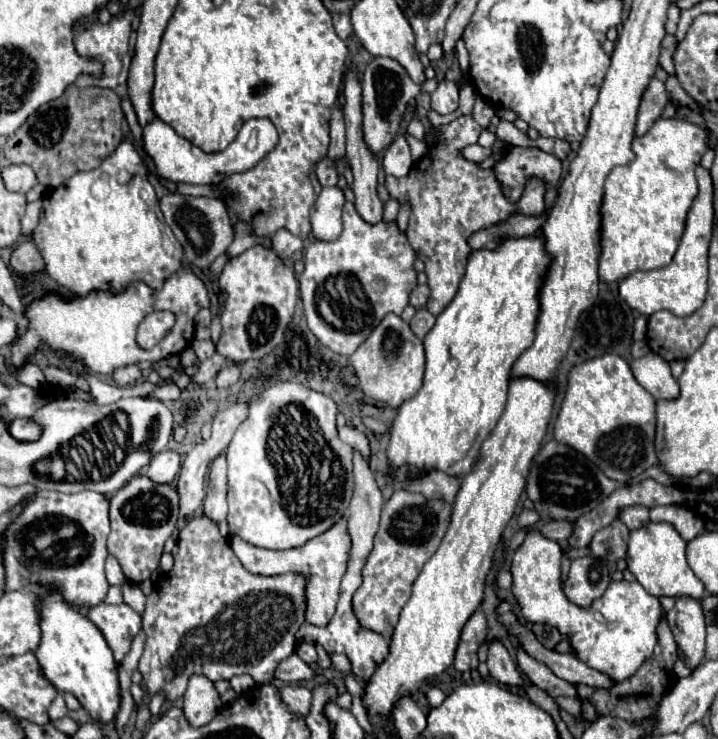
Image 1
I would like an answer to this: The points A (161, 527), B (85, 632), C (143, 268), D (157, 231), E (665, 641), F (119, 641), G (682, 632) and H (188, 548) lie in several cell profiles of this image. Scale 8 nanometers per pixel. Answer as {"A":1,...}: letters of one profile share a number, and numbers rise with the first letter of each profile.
{"A":1,"B":2,"C":3,"D":3,"E":4,"F":5,"G":6,"H":7}

